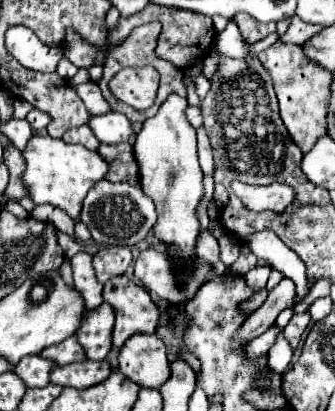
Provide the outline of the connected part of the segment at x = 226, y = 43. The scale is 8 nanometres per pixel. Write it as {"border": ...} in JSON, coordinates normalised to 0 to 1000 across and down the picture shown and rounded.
{"border":[[[687,51],[675,61],[675,71],[651,85],[639,119],[645,119],[645,129],[663,129],[663,134],[681,134],[681,139],[699,139],[699,144],[764,139],[776,124],[788,124],[833,95],[830,83],[818,78],[764,105],[734,105],[728,90],[716,85],[710,61],[699,61],[699,51]]]}

